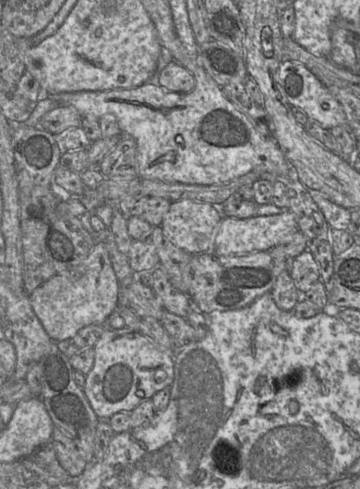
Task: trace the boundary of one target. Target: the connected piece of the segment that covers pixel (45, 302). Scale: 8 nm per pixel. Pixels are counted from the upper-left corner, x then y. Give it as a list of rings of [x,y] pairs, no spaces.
[[[96,243],[79,264],[55,275],[30,295],[31,306],[54,342],[74,337],[82,328],[102,323],[119,306],[121,284],[103,243]]]

